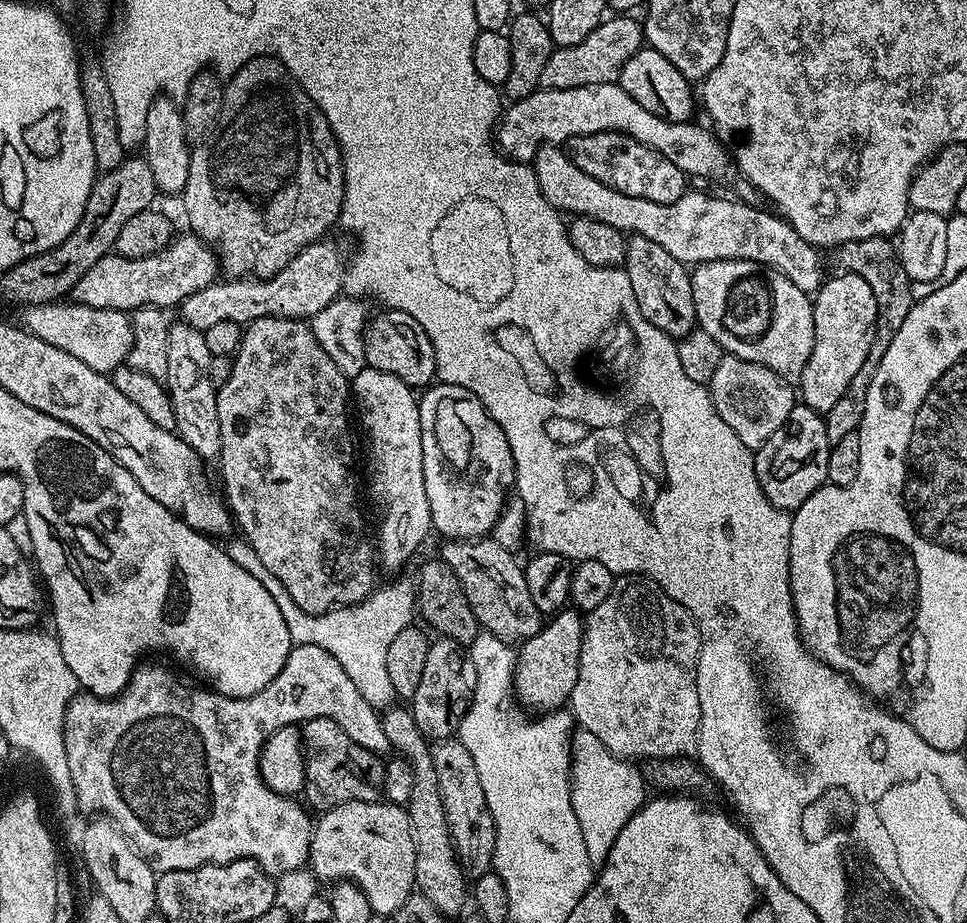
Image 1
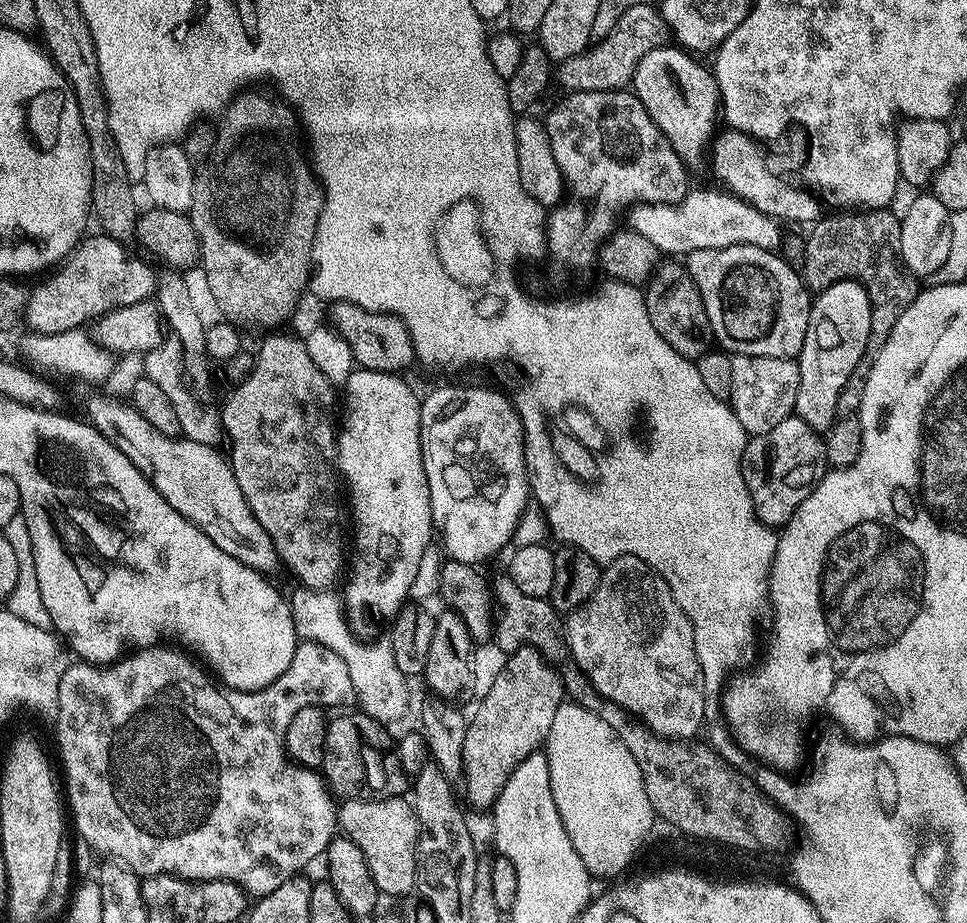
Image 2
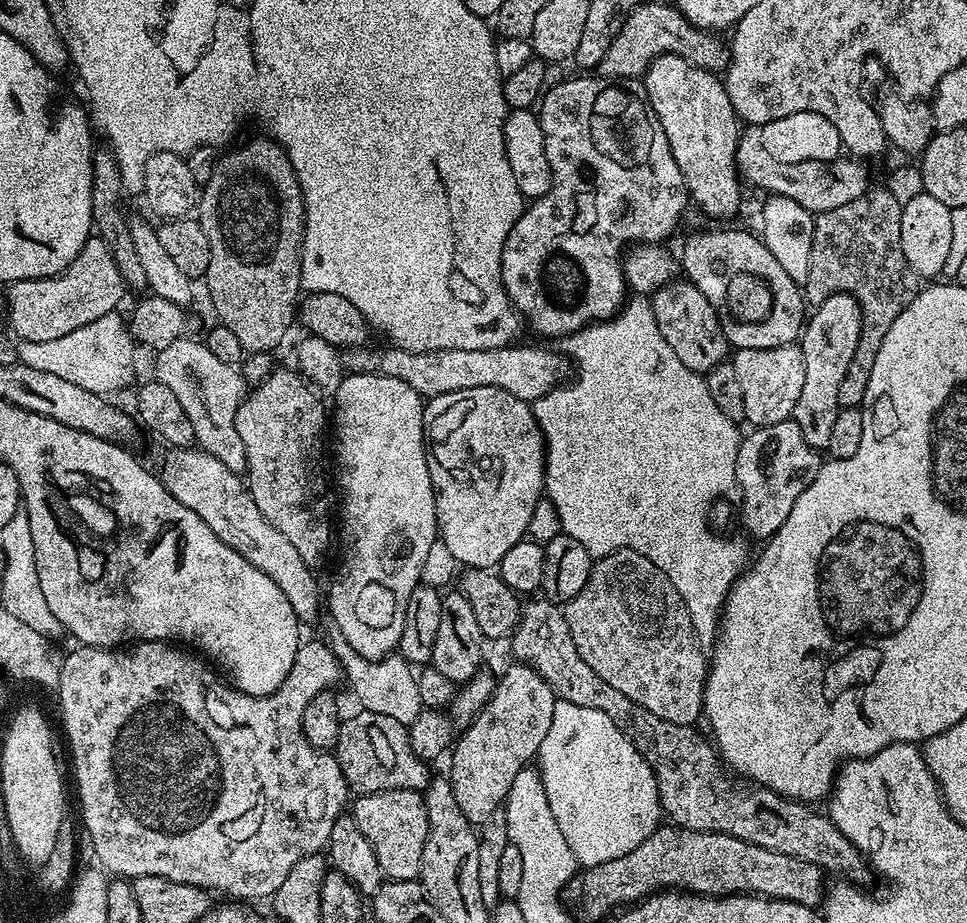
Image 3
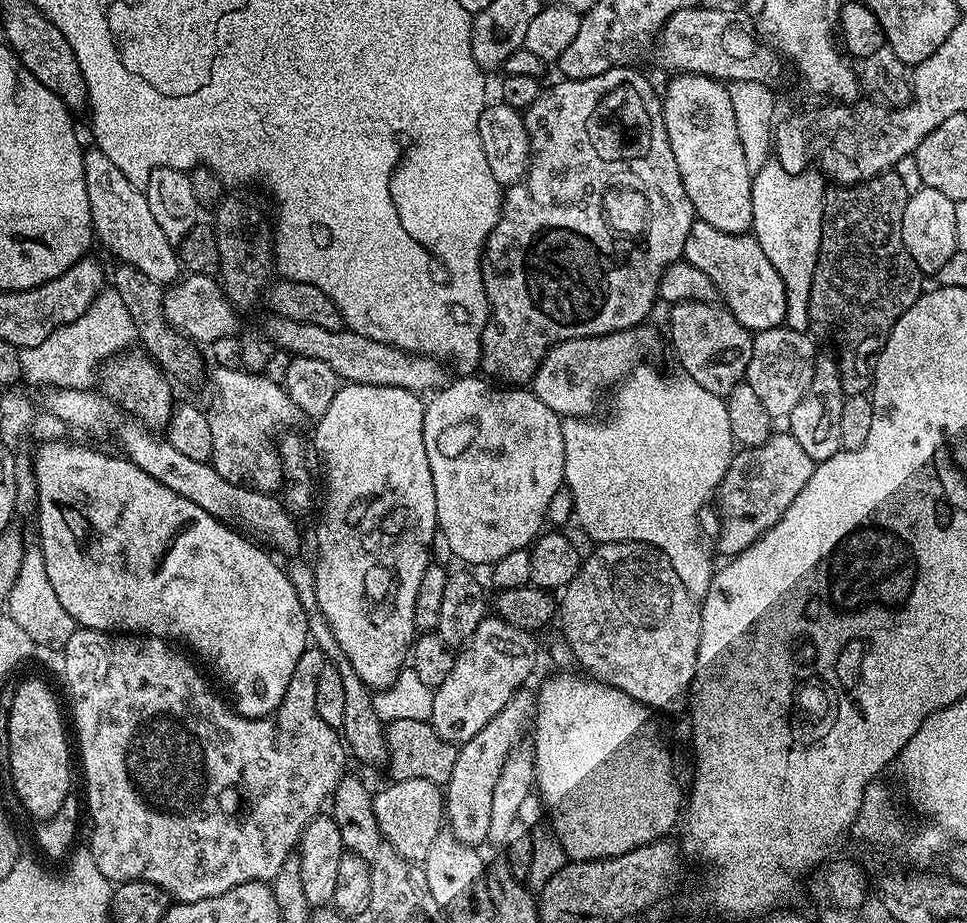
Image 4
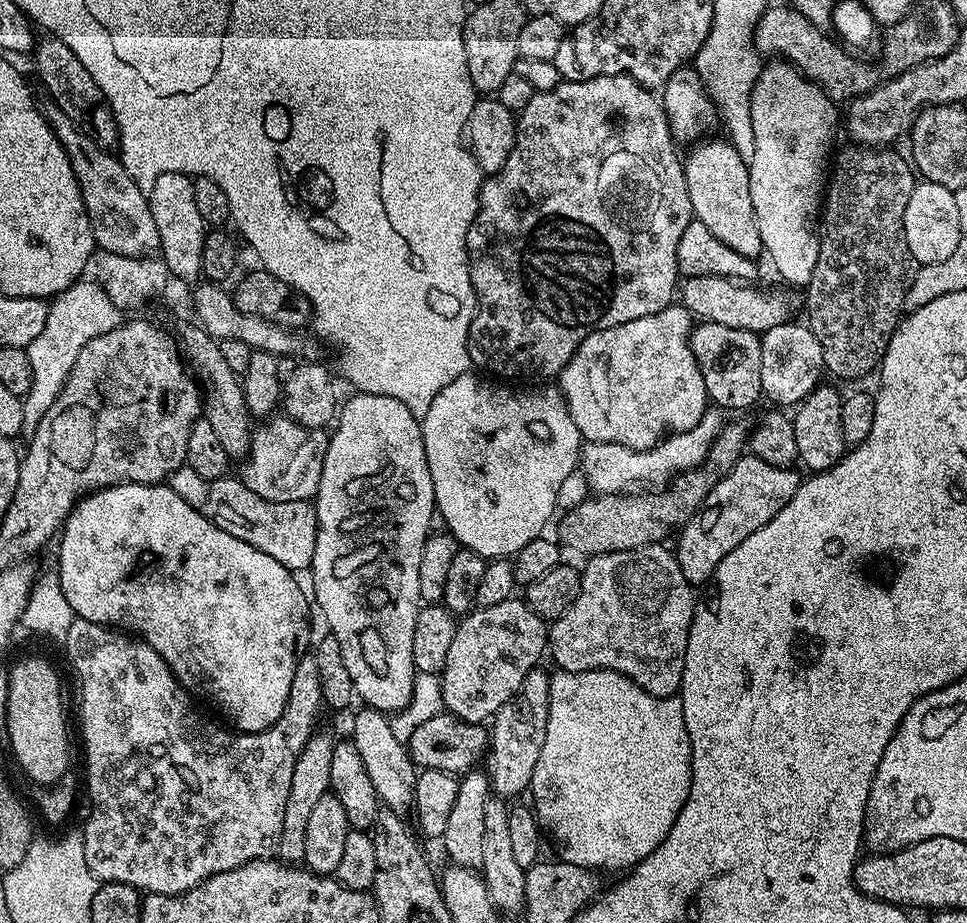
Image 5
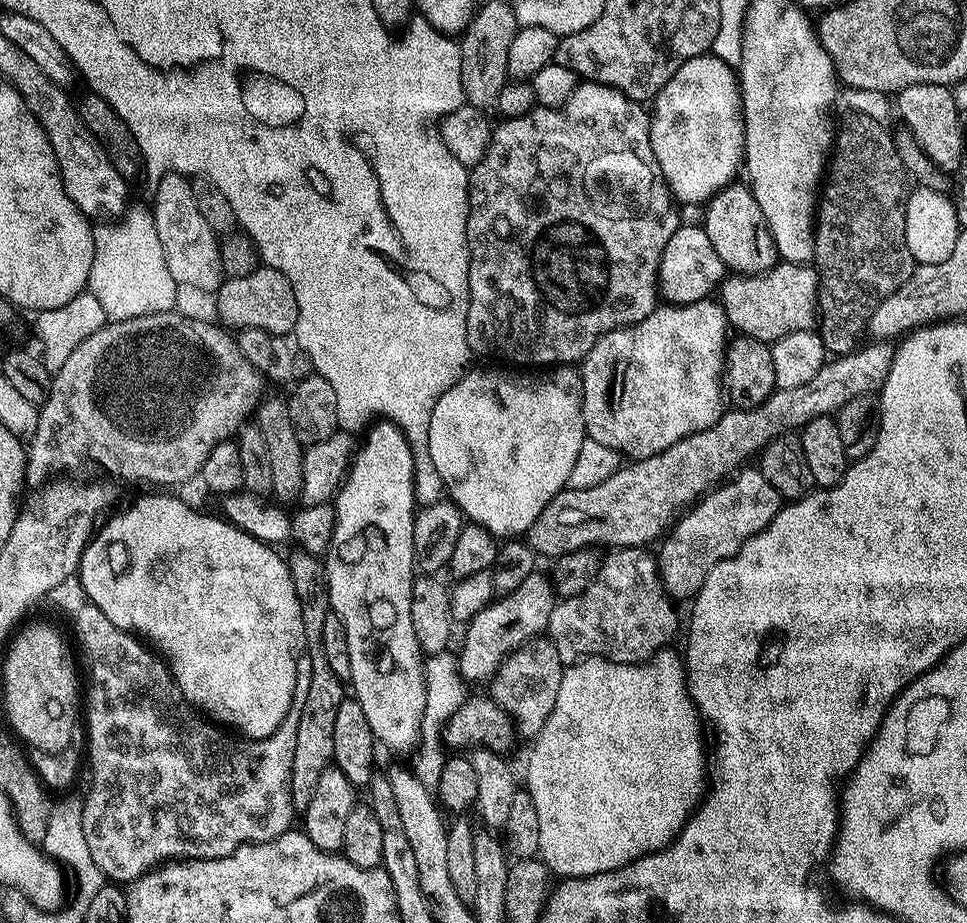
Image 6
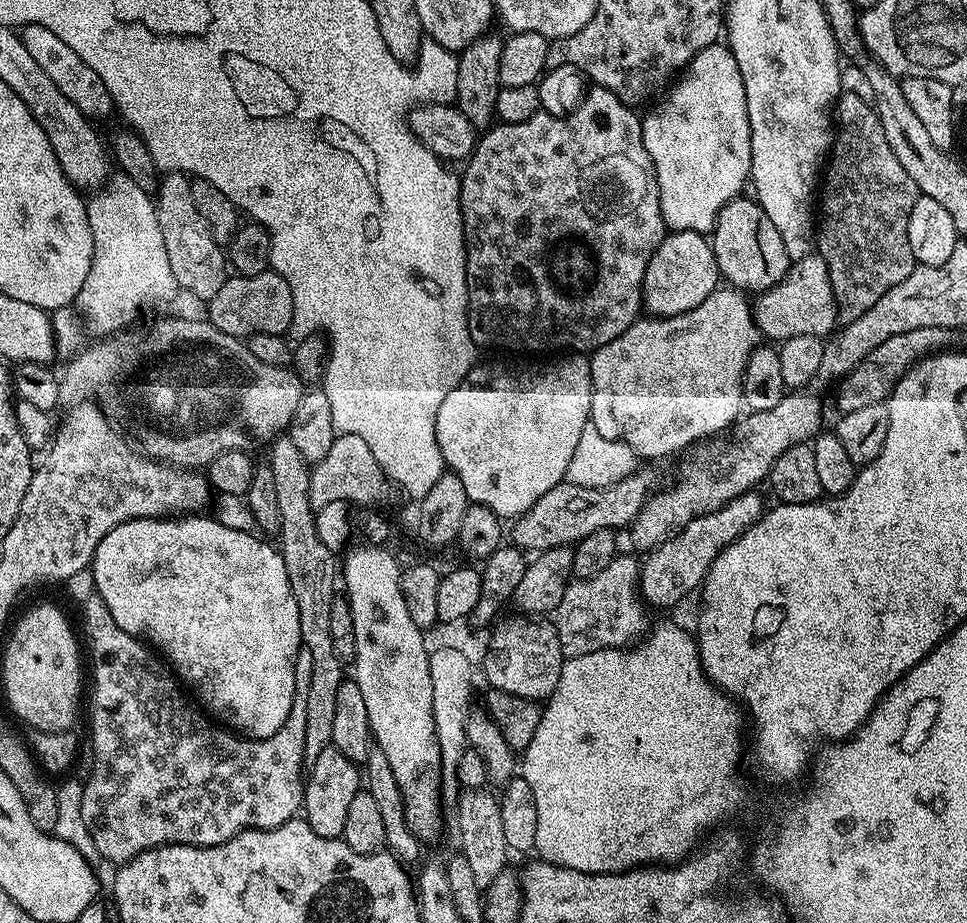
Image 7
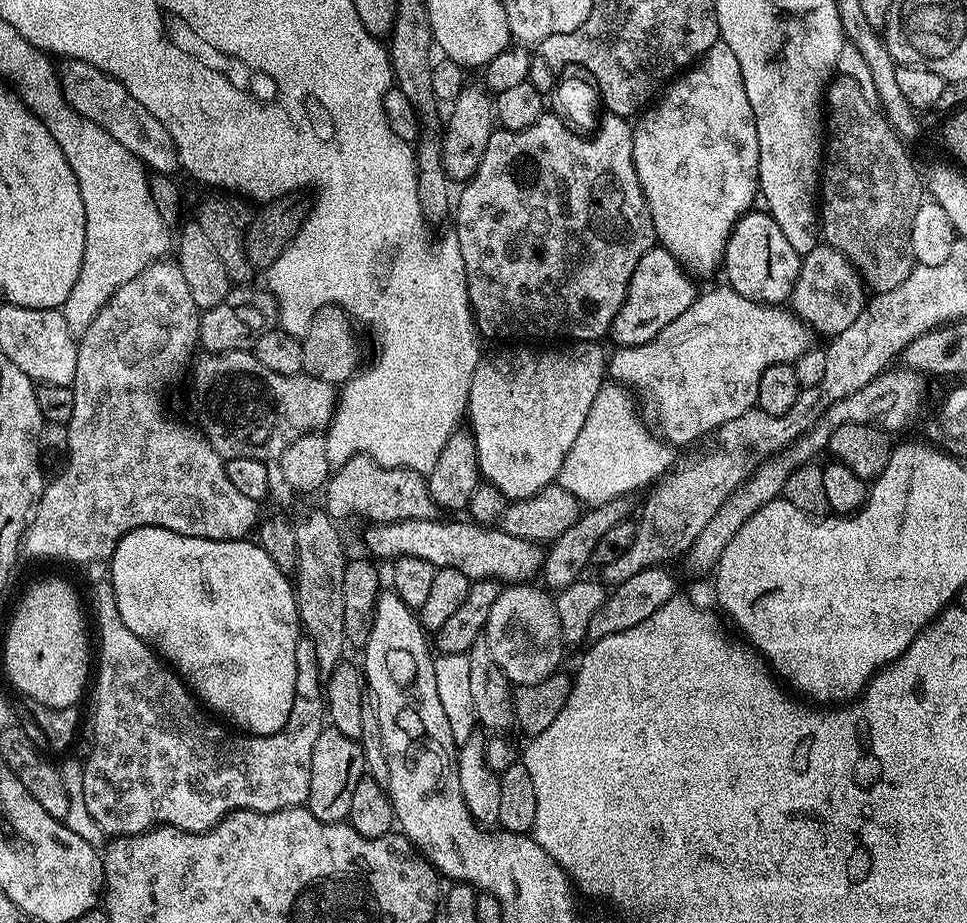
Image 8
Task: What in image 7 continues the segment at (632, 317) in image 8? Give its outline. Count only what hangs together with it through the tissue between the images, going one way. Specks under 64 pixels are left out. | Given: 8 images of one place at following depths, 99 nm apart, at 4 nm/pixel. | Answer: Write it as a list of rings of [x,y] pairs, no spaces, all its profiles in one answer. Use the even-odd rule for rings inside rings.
[[[669,231],[646,266],[643,311],[653,317],[663,318],[694,310],[694,306],[710,298],[721,280],[716,255],[712,253],[709,237],[705,233]]]

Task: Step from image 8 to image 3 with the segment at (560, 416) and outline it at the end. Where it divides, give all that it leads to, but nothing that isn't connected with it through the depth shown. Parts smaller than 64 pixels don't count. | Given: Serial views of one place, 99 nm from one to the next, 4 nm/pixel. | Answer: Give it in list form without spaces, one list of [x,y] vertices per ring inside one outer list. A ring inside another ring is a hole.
[[[474,386],[433,396],[424,409],[430,482],[436,495],[436,527],[457,565],[495,569],[502,554],[525,539],[530,513],[544,496],[544,434],[529,401],[494,386]]]

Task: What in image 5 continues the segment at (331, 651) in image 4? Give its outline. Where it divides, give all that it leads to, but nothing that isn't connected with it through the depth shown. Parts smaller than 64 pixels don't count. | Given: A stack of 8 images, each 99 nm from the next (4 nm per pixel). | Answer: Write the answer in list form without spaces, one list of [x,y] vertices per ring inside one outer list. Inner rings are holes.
[[[361,707],[361,712],[352,720],[350,739],[358,746],[358,754],[366,765],[366,774],[370,774],[370,782],[374,782],[374,790],[382,801],[383,807],[394,810],[394,814],[402,817],[413,811],[416,802],[416,777],[418,769],[412,762],[407,747],[398,738],[394,738],[392,721],[377,708]]]

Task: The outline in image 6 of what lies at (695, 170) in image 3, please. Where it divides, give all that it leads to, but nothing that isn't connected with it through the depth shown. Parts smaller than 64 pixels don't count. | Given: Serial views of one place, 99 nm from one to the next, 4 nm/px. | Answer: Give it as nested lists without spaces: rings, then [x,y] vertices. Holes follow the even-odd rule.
[[[733,182],[721,188],[707,201],[704,210],[702,227],[710,238],[710,246],[718,250],[718,258],[722,258],[725,269],[742,276],[759,276],[778,263],[774,238],[762,214],[762,206],[758,206],[747,183]]]

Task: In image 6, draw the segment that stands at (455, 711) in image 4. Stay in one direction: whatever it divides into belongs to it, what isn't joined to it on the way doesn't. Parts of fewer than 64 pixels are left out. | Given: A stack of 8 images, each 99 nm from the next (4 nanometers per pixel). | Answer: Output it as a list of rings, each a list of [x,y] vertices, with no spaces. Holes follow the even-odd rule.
[[[541,571],[532,572],[517,590],[497,597],[477,614],[473,620],[467,621],[464,641],[460,644],[458,659],[460,673],[469,685],[491,681],[504,667],[505,660],[519,651],[529,640],[543,637],[548,631],[550,614],[556,603],[556,595],[552,589],[551,579],[541,575]]]

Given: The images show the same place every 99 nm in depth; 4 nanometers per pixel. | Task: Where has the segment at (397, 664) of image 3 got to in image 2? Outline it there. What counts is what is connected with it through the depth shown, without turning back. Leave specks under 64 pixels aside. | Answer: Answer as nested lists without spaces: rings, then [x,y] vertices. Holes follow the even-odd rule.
[[[296,586],[292,596],[287,597],[292,608],[292,617],[296,627],[296,635],[301,641],[309,640],[326,646],[326,650],[334,650],[342,662],[346,662],[346,670],[350,670],[352,694],[359,711],[372,720],[381,724],[391,725],[391,720],[400,720],[408,712],[408,684],[409,677],[398,670],[394,662],[391,639],[376,640],[373,644],[363,644],[352,633],[348,620],[344,617],[346,604],[335,591],[309,590],[303,586]]]

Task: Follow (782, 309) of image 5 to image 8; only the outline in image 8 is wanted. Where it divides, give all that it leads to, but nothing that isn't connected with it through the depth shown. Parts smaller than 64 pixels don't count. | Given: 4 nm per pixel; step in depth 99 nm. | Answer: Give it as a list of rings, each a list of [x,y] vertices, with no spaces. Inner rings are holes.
[[[819,243],[810,254],[802,257],[800,273],[790,297],[790,308],[804,321],[813,333],[831,338],[842,334],[866,303],[866,285],[856,272],[856,267],[838,250],[829,244]],[[792,304],[792,305],[791,305]]]

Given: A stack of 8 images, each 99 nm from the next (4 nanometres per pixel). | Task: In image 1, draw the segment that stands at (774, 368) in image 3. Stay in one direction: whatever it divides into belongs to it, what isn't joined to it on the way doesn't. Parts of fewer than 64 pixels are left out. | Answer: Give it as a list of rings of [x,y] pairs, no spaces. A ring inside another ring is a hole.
[[[725,354],[714,370],[714,378],[710,385],[712,401],[726,426],[742,438],[747,448],[753,450],[762,447],[766,438],[790,418],[790,410],[798,403],[797,393],[787,379],[764,364],[743,360],[737,356]]]

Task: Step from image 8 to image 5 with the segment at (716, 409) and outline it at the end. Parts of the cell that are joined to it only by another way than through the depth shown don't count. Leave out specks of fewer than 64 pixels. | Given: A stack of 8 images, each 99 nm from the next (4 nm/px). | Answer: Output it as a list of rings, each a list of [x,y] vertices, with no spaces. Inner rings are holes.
[[[676,302],[658,314],[589,334],[558,377],[560,393],[581,437],[645,452],[671,433],[698,426],[710,401],[692,351],[693,331],[692,313]]]

